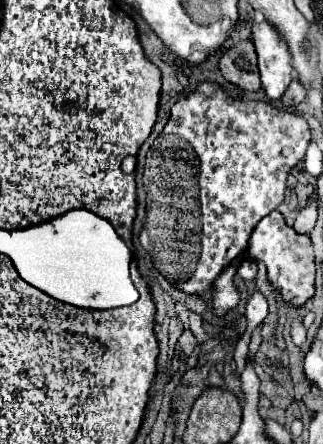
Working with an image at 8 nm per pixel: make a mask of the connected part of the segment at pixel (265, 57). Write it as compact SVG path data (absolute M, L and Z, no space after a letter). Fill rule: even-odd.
M265 20L253 24L253 40L259 56L263 90L269 100L281 100L281 96L293 80L291 54L287 50L287 44Z

